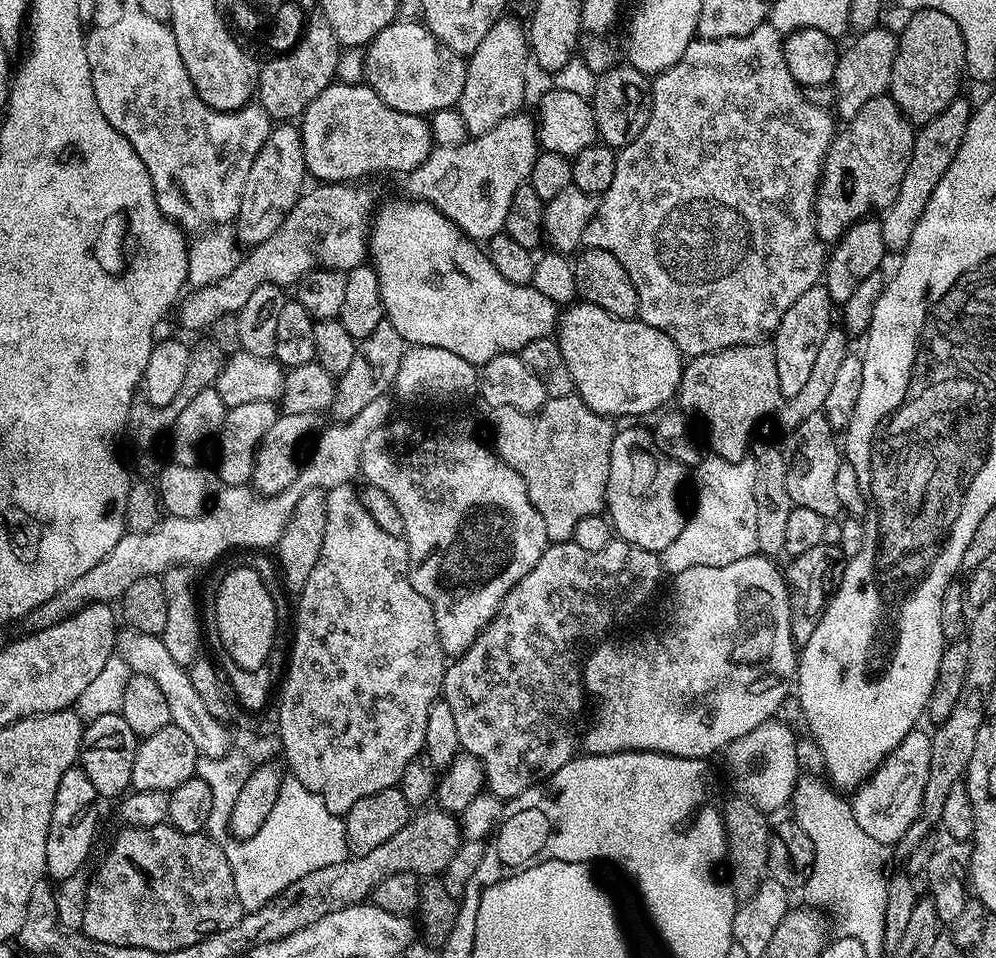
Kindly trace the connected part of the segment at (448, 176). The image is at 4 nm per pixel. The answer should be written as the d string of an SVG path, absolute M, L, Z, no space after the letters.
M524 115L506 118L494 126L494 130L473 136L458 146L433 147L426 162L407 173L407 195L433 204L477 242L487 242L494 234L504 231L510 198L514 198L514 190L528 183L528 175L538 155L535 119Z

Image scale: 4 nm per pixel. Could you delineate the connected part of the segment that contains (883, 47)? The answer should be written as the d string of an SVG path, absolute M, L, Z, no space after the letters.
M877 26L859 33L860 36L848 49L840 52L840 61L836 63L832 85L836 88L835 111L840 111L839 119L847 122L860 113L862 106L875 96L887 93L890 74L896 57L897 33L891 32L885 26Z

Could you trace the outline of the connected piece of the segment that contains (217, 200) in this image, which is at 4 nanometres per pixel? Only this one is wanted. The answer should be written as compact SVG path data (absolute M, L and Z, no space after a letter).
M129 6L109 24L93 32L91 29L84 45L98 110L106 114L106 122L122 133L130 146L134 146L138 158L142 158L162 214L188 234L203 234L235 221L250 168L274 127L259 103L250 102L237 112L219 112L206 106L206 102L198 98L190 74L186 74L186 62L182 62L182 54L178 54L178 42L174 42L171 27L135 6Z

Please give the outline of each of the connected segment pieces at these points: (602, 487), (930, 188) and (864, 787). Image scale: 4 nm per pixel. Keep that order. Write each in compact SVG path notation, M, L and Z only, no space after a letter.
M578 395L549 398L536 412L514 410L514 406L498 406L492 408L492 440L494 451L506 466L510 466L526 482L526 490L530 494L530 502L542 514L546 522L546 534L549 541L568 542L574 534L574 526L587 516L598 516L605 511L608 499L608 483L610 482L610 454L612 439L617 429L612 428L613 421L609 417L598 414L582 402Z
M964 99L952 100L942 114L919 125L914 150L910 154L910 166L906 166L906 174L902 174L902 186L898 186L898 198L894 198L880 220L885 249L902 250L908 245L914 226L918 226L918 218L922 218L922 210L926 210L926 202L930 202L930 194L934 194L934 186L938 186L942 174L946 174L946 166L954 162L954 154L958 154L958 146L962 146L962 138L966 138L966 126L974 111L973 101Z
M913 730L890 750L884 761L872 771L872 775L855 789L850 803L852 813L862 826L862 831L870 834L878 842L895 846L910 830L910 822L918 816L922 806L922 790L926 790L926 778L930 778L930 750L932 749L931 735L926 731Z

